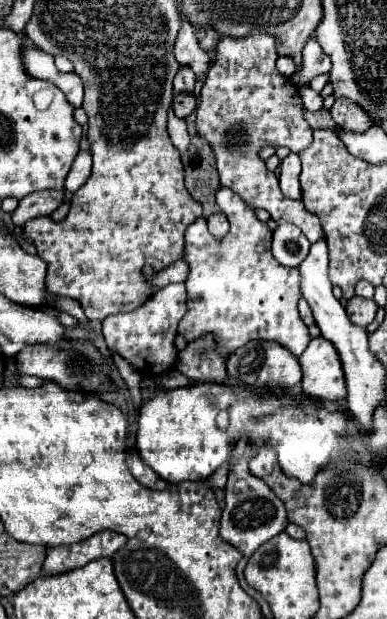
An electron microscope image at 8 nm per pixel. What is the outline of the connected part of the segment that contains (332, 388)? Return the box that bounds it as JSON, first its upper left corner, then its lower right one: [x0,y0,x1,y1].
[298,336,346,400]

